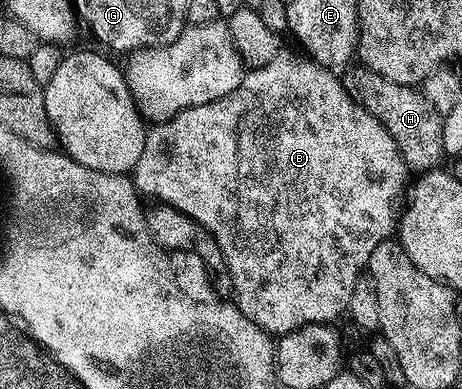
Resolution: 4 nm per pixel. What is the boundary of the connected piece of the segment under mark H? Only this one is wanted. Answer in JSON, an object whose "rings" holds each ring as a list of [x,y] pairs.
{"rings":[[[361,63],[347,68],[341,74],[340,80],[348,95],[352,95],[354,101],[359,101],[384,126],[388,135],[392,135],[402,160],[411,170],[429,171],[443,164],[441,162],[445,154],[443,116],[429,102],[421,88],[392,83],[392,79],[376,75],[376,71],[367,69]]]}

